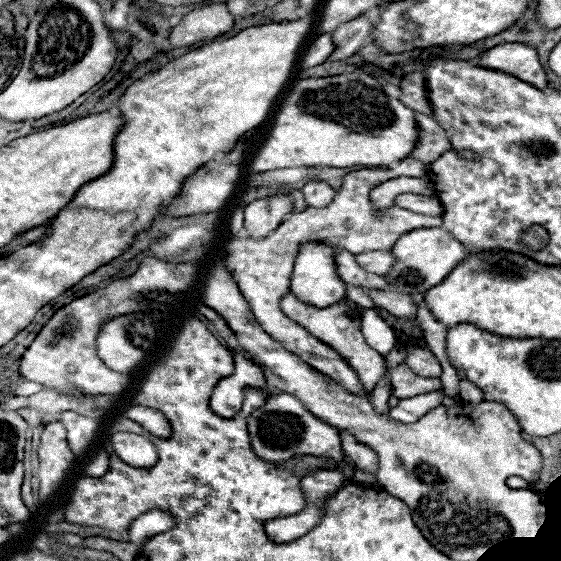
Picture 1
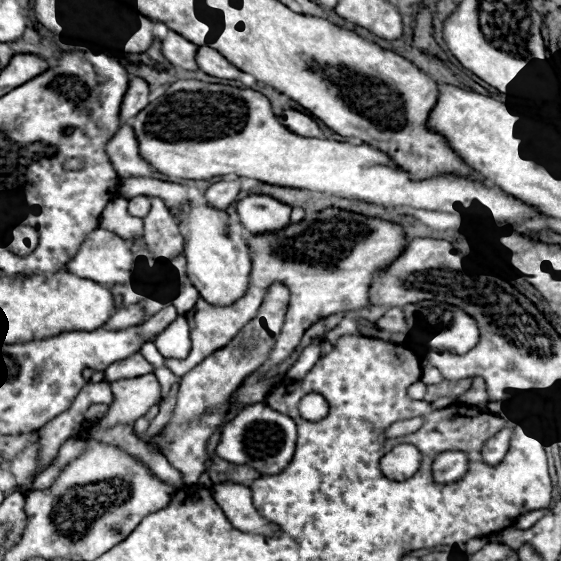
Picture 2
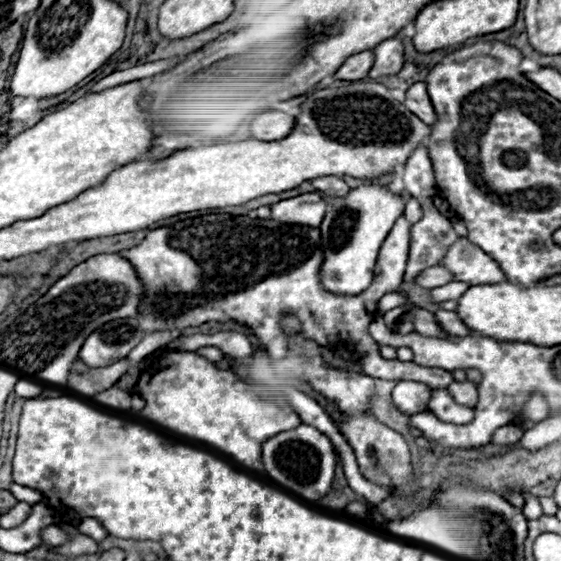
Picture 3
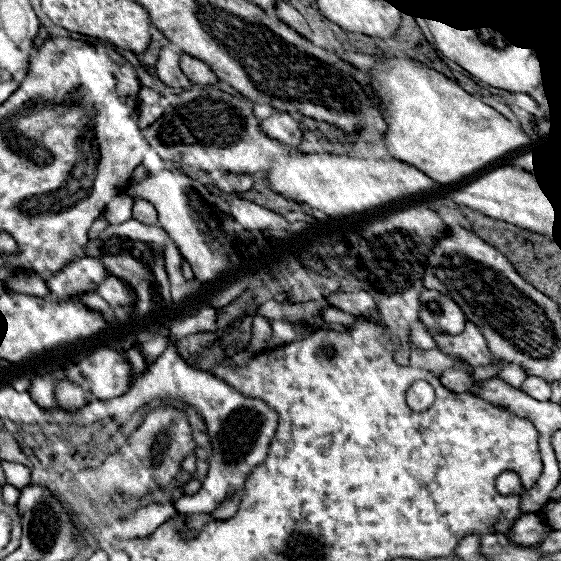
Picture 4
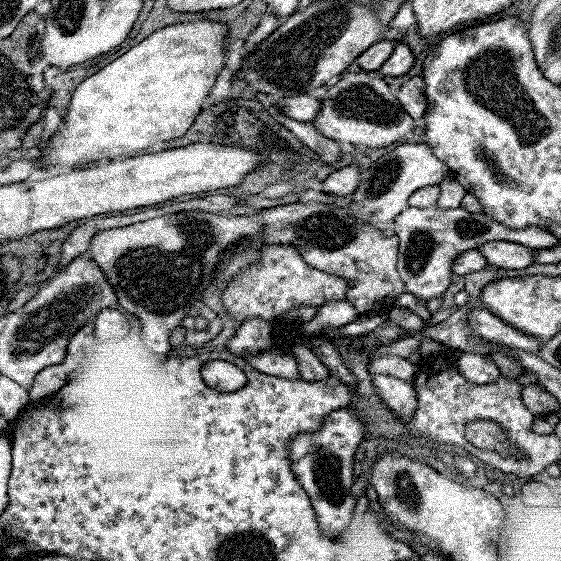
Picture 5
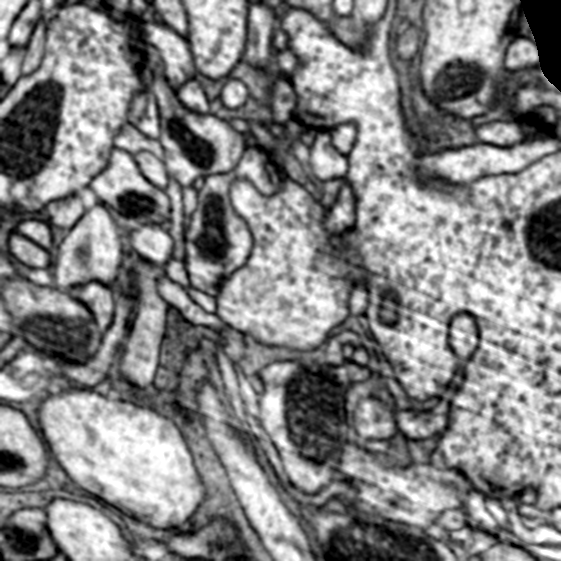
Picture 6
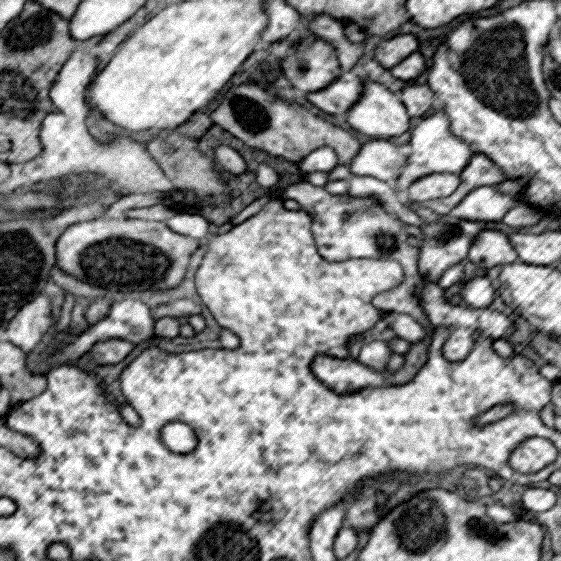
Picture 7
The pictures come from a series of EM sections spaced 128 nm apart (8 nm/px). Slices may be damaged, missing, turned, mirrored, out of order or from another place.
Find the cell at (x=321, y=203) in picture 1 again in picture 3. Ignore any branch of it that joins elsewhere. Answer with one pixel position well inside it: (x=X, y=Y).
(x=329, y=186)

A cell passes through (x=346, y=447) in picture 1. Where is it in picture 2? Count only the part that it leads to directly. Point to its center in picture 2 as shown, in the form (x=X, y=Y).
(x=202, y=401)

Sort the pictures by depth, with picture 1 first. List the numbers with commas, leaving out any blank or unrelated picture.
1, 2, 3, 4, 5, 6, 7

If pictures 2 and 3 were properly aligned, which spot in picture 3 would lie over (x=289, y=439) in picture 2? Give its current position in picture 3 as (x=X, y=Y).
(x=265, y=458)

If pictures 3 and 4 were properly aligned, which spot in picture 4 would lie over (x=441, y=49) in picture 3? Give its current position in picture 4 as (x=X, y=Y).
(x=121, y=54)

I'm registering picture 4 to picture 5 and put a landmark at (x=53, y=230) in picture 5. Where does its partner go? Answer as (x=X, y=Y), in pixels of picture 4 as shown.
(x=500, y=214)

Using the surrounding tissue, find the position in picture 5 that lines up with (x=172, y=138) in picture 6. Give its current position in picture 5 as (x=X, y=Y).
(x=450, y=223)

